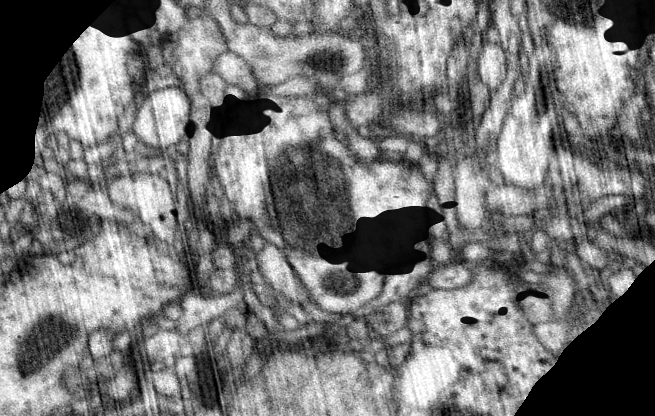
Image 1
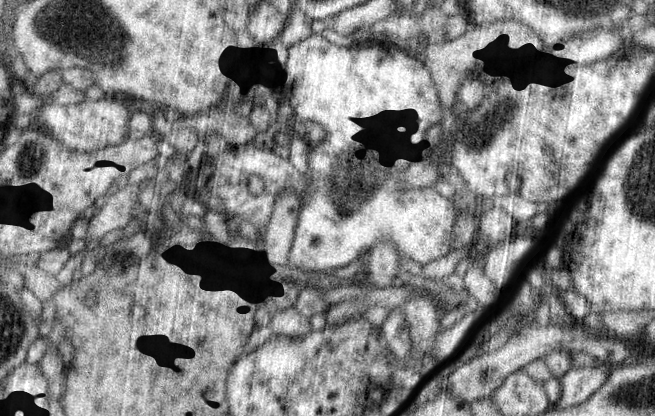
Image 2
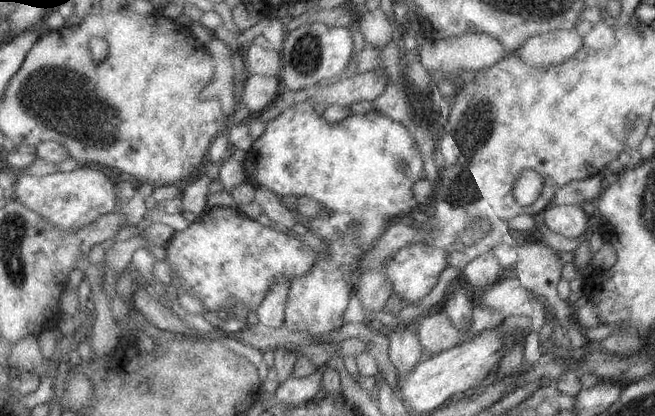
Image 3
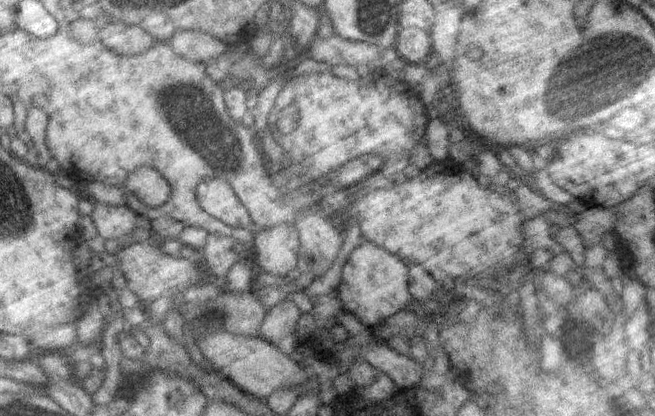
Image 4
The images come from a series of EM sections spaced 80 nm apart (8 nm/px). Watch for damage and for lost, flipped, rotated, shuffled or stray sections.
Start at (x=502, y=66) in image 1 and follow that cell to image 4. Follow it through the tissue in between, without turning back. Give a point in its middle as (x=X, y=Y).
(x=115, y=223)

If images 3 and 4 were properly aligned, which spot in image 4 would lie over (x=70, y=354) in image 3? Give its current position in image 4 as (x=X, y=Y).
(x=618, y=309)

